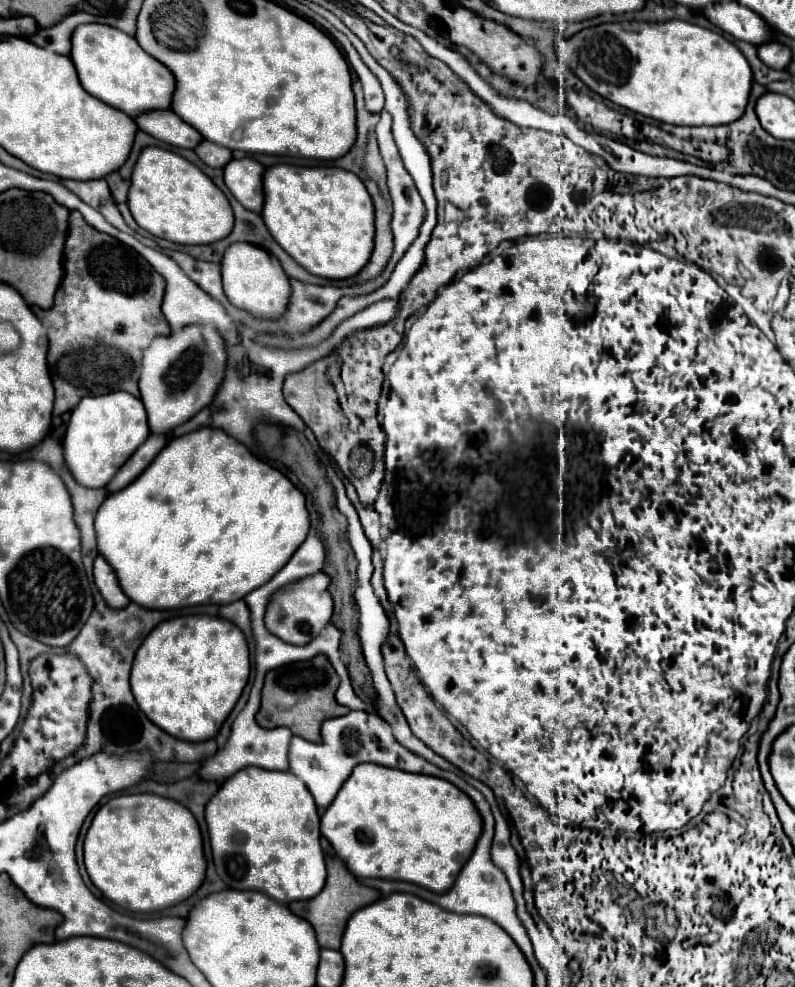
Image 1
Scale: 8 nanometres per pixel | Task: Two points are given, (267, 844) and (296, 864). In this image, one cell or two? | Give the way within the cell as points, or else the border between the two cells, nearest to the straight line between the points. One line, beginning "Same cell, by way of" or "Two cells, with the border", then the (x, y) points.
Same cell, by way of (282, 851)

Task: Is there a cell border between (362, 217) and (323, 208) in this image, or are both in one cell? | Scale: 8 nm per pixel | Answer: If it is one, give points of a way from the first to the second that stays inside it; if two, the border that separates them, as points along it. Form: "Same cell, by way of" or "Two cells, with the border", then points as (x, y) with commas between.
Same cell, by way of (340, 222)

